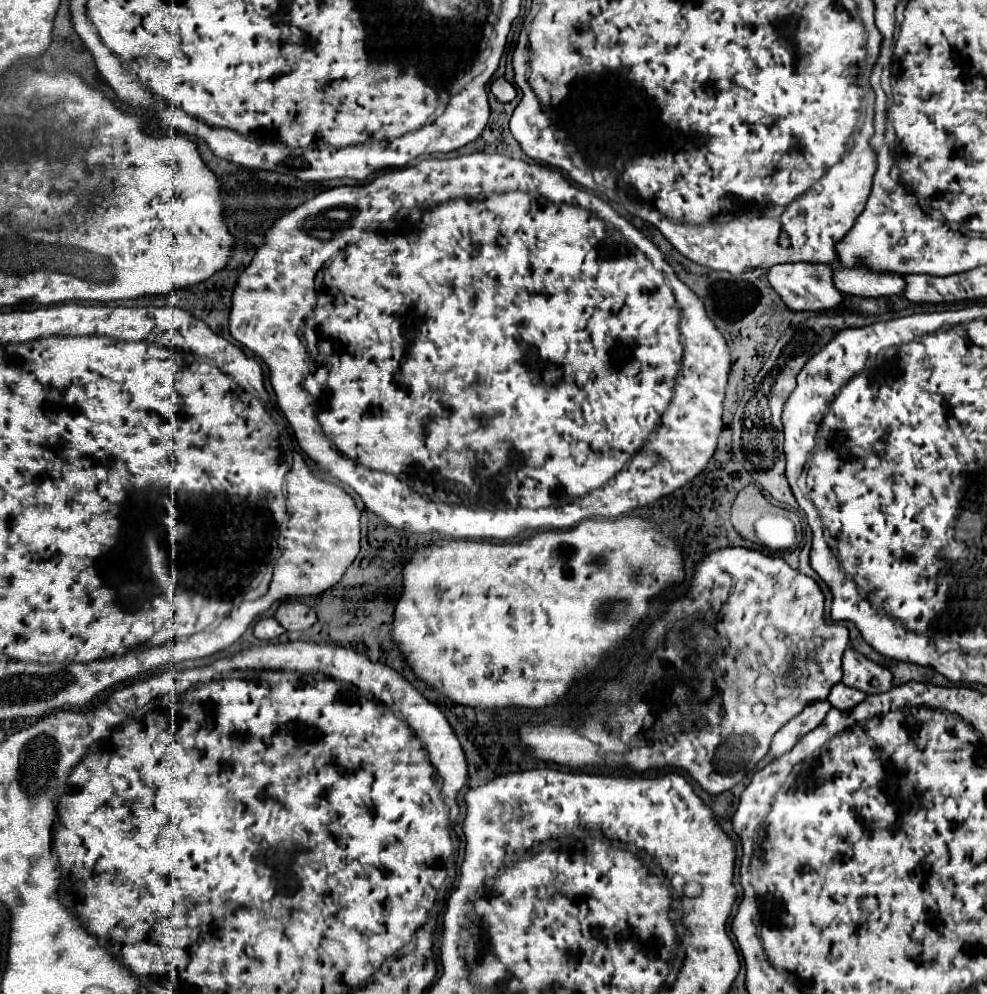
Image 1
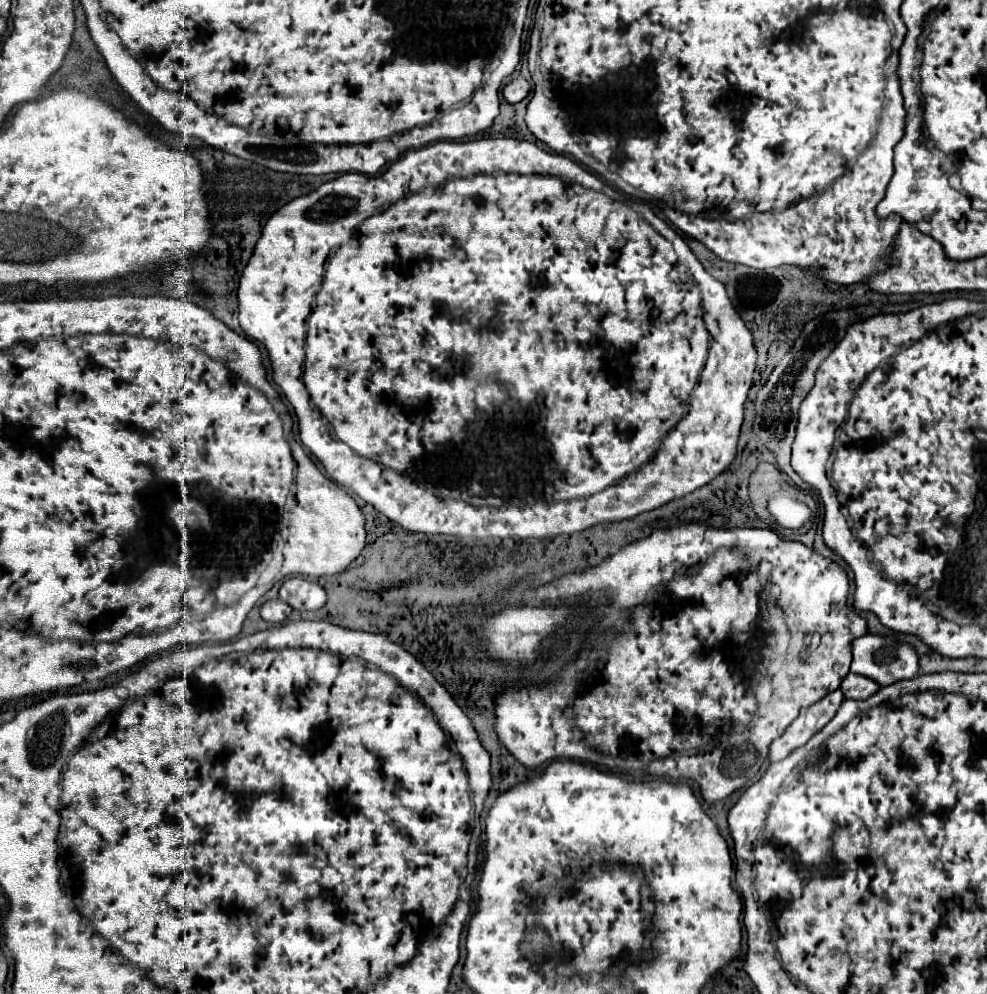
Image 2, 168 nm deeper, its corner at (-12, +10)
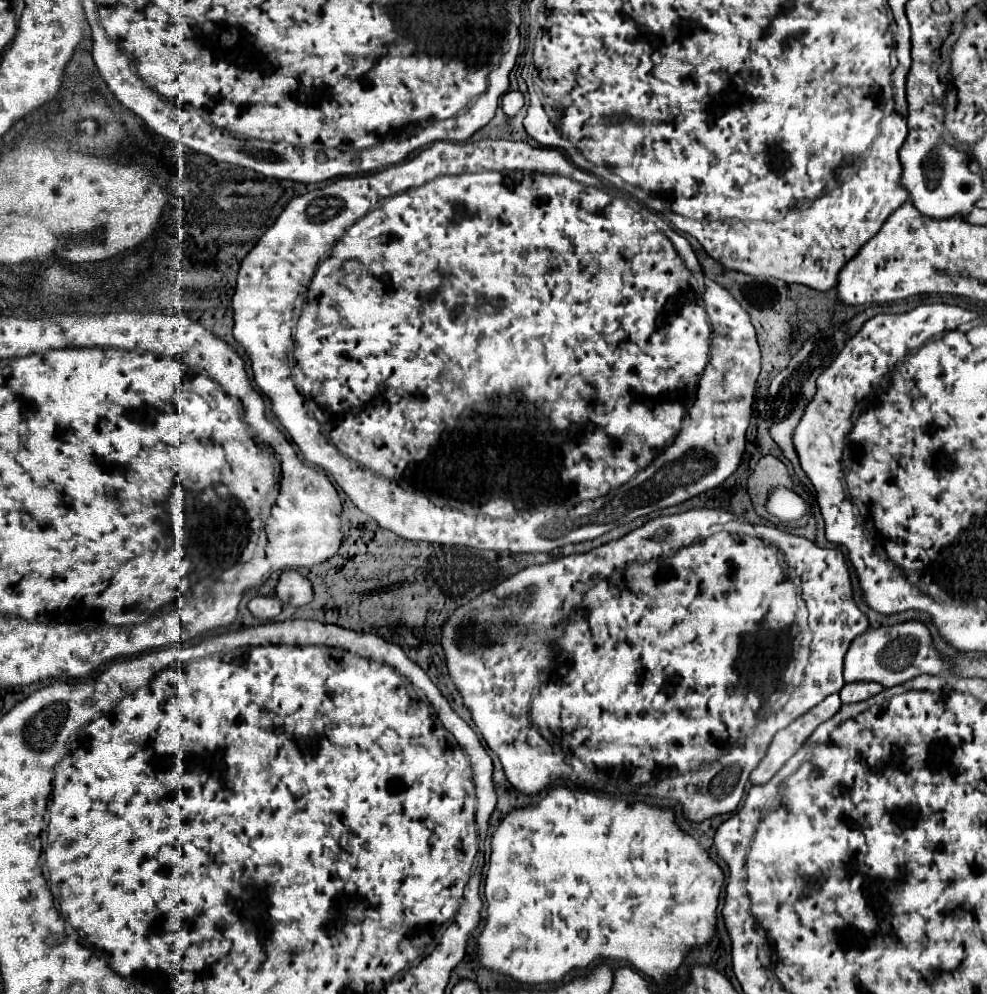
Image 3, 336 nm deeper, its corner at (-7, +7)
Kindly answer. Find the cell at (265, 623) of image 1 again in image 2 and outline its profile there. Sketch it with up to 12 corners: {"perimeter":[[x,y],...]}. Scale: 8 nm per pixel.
{"perimeter":[[282,600],[262,604],[260,614],[266,622],[280,624],[292,614]]}

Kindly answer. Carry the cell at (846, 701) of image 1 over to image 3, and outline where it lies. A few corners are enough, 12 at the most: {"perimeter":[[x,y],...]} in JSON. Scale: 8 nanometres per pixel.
{"perimeter":[[847,683],[843,703],[859,703],[881,691],[879,683]]}

